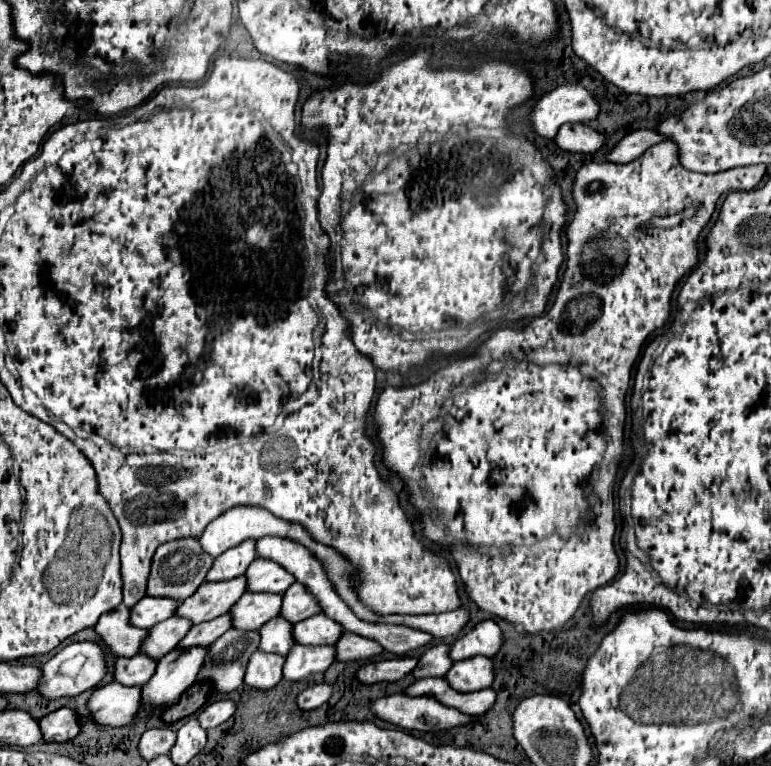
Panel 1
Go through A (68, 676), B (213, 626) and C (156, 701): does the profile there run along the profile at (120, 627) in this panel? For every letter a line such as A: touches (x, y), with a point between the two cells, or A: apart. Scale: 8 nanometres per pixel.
A: touches (104, 646)
B: apart
C: apart

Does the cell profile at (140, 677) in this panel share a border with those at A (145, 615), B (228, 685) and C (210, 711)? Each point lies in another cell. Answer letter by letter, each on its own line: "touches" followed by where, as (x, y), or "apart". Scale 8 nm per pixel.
A: apart
B: apart
C: apart

